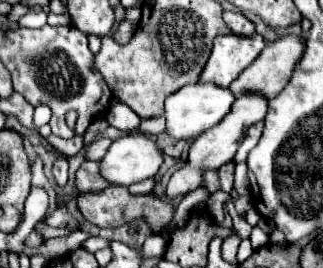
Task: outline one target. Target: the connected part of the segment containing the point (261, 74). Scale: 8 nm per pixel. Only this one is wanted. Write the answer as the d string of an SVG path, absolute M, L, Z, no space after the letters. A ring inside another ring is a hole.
M282 35L268 43L260 57L244 69L244 73L230 85L232 93L240 97L246 91L262 93L264 97L276 97L284 85L288 85L296 63L304 53L302 35Z

